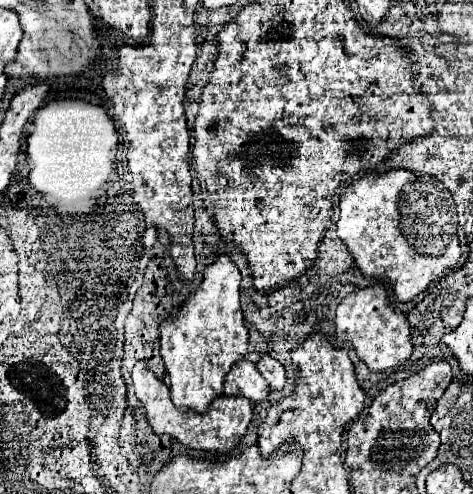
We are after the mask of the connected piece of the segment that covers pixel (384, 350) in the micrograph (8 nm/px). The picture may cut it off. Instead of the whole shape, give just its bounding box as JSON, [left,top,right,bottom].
[335,284,411,372]

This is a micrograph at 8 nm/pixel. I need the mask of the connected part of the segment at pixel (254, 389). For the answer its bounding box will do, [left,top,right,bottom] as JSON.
[225,360,269,404]

